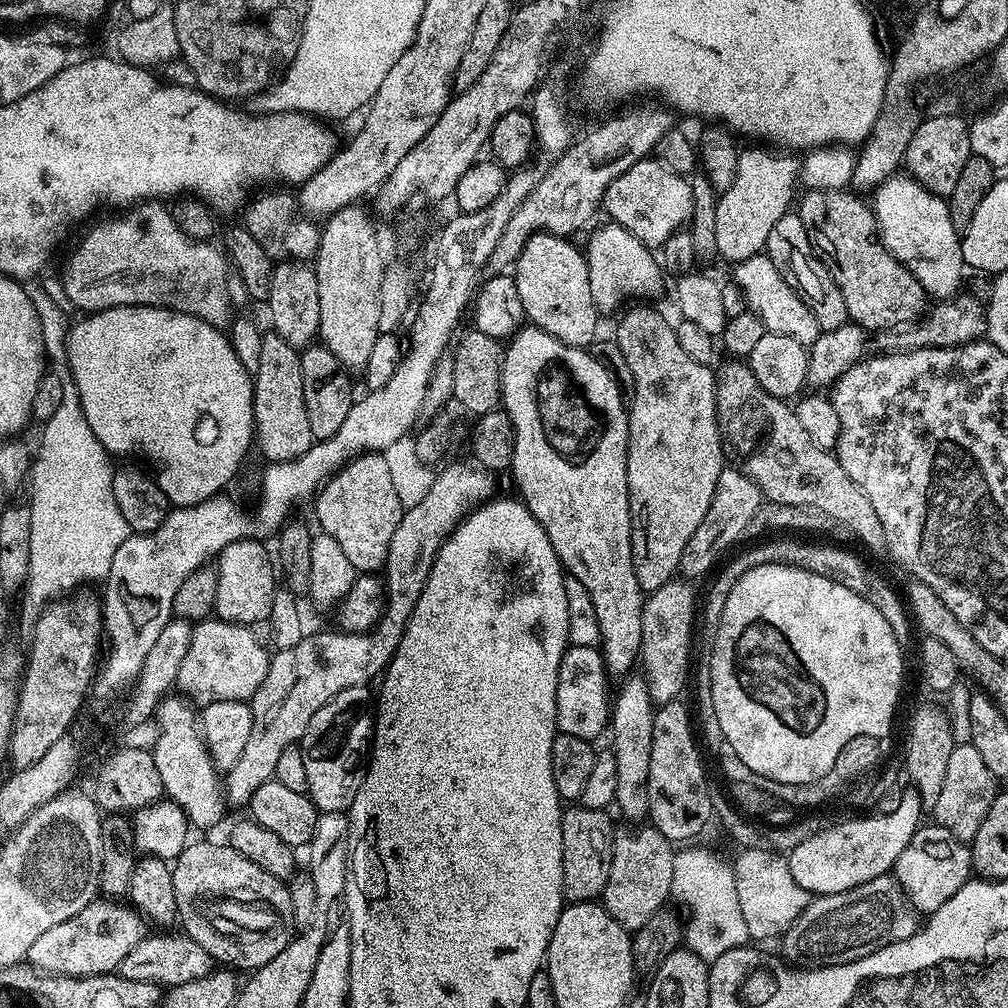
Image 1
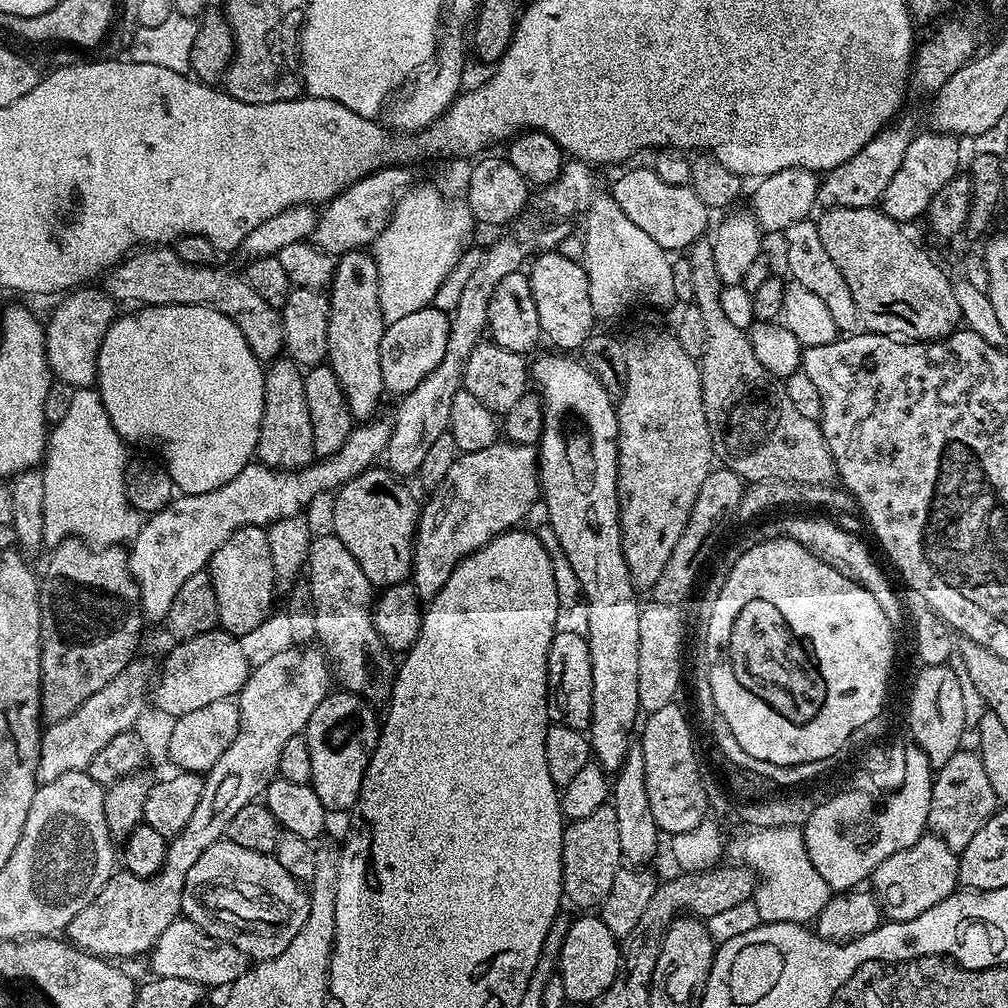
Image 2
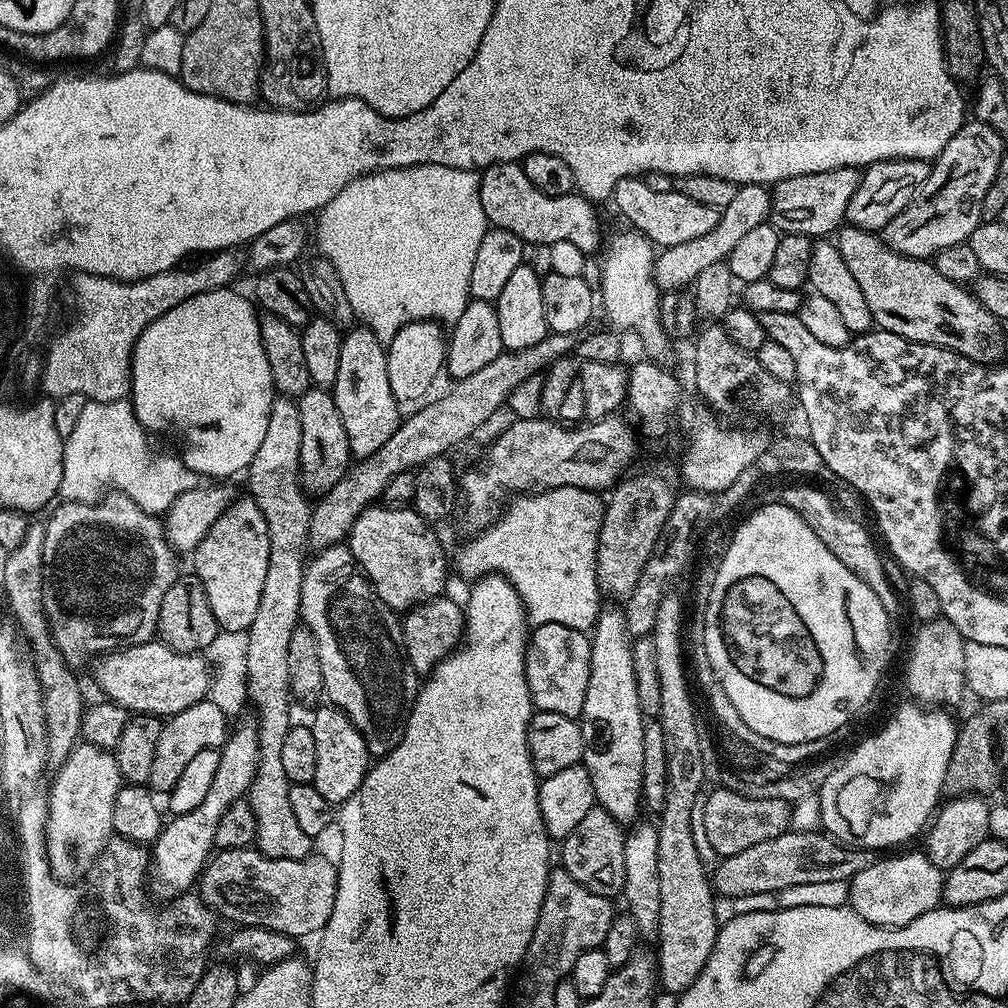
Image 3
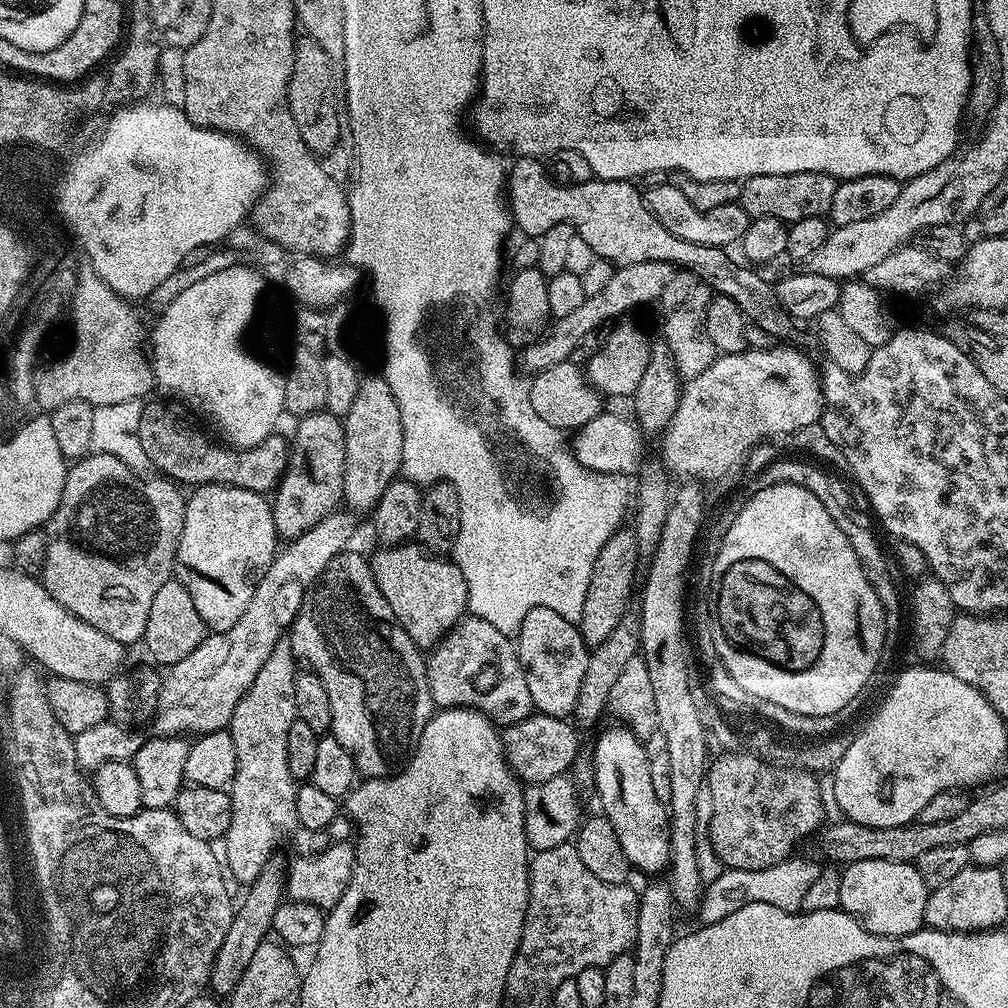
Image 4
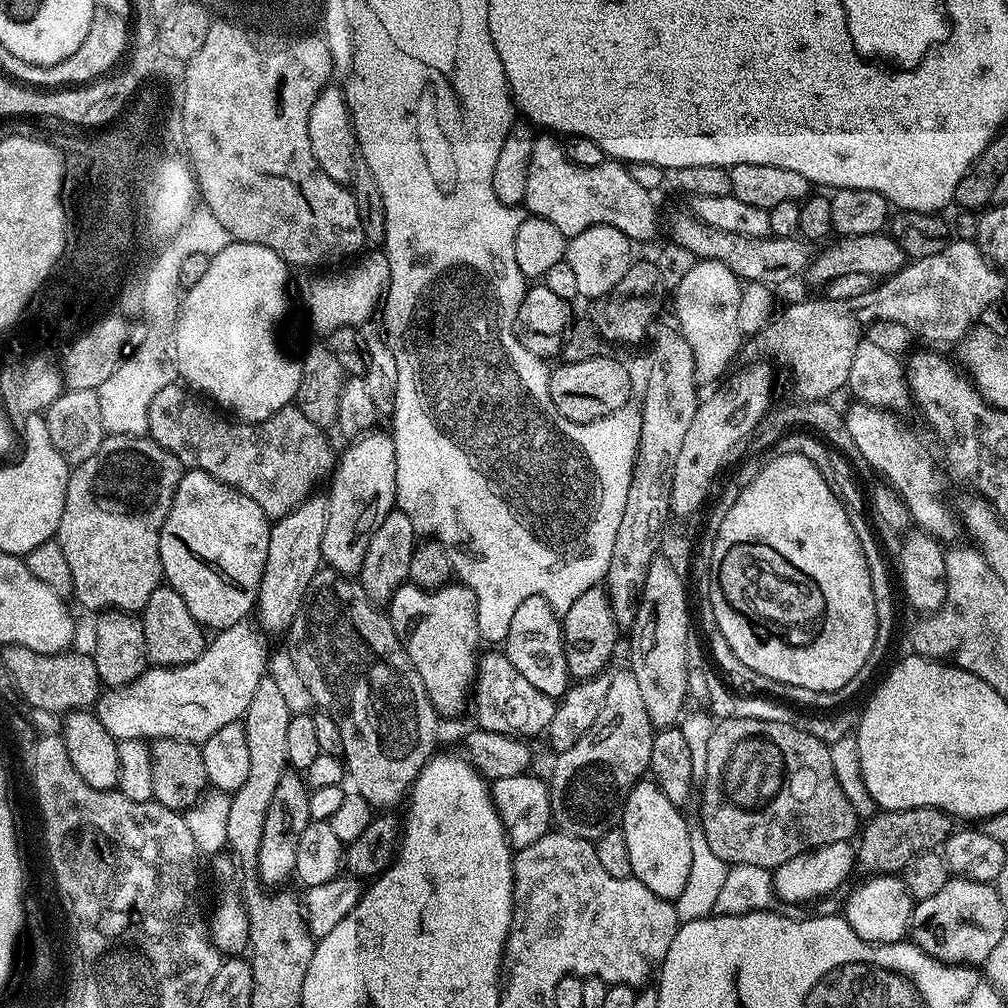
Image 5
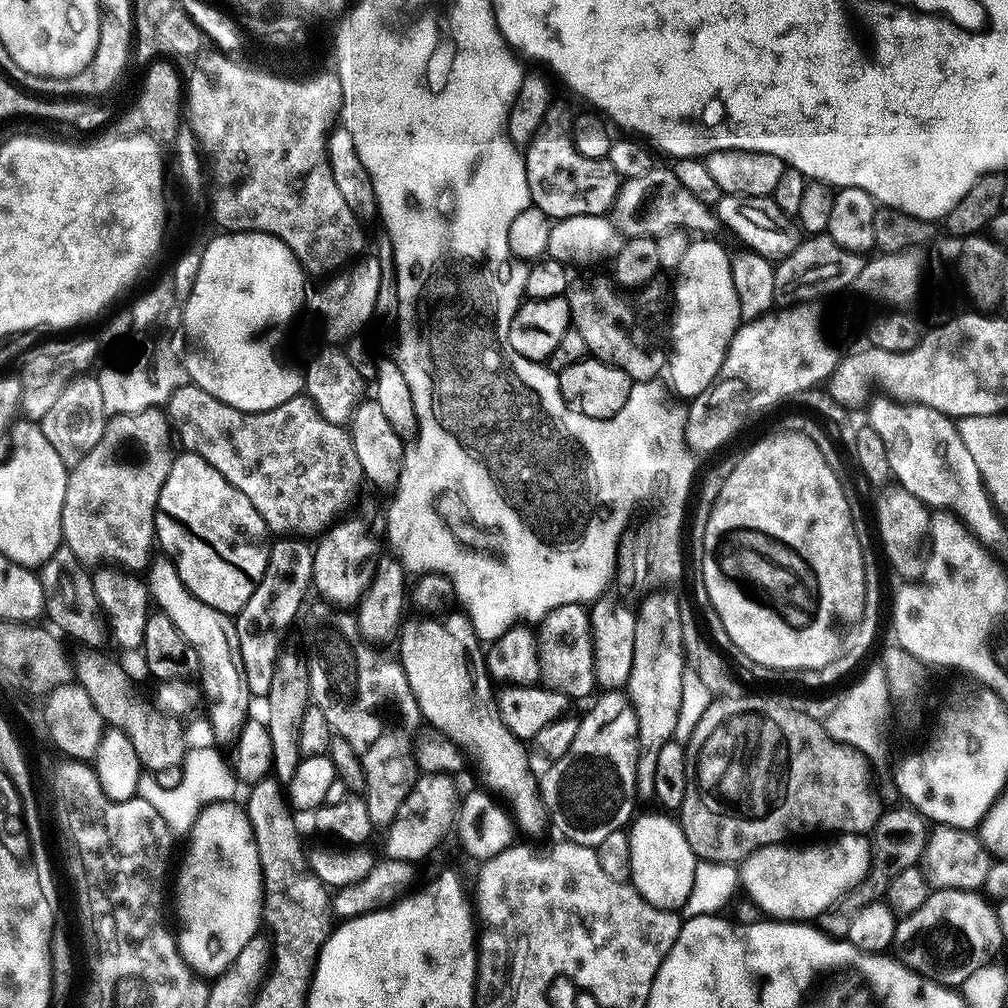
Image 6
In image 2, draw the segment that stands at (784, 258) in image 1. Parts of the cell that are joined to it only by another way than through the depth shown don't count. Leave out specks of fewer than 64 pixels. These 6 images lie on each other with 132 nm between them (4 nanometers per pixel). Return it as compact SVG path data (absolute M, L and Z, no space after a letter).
M809 218L802 222L794 222L794 226L790 226L782 234L782 240L788 243L784 260L788 263L791 279L797 284L806 286L806 290L818 294L818 298L826 302L830 314L834 317L834 326L837 330L844 334L851 333L860 324L858 306L854 306L854 298L850 295L850 286L846 286L846 278L842 278L838 266L830 262L830 254L826 254L825 248L822 247L822 238L818 238L816 229L816 220Z

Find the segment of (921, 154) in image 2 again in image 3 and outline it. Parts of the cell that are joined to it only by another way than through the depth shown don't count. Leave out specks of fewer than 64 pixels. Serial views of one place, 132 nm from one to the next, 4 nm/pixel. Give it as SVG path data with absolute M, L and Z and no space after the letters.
M883 160L867 165L858 182L858 190L854 190L854 198L850 198L850 206L846 206L845 221L851 227L879 233L895 216L902 214L906 206L910 206L931 173L932 164L927 160Z

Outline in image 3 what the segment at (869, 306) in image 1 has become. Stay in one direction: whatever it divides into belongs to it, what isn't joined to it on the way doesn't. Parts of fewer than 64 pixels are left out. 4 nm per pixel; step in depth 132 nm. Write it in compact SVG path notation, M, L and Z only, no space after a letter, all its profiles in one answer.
M851 226L841 227L835 233L834 243L840 247L842 262L846 262L850 274L854 274L854 279L861 287L870 305L873 325L879 331L898 334L919 344L937 344L985 366L999 361L996 359L1004 352L1005 325L994 314L990 314L990 310L986 310L986 306L982 306L982 302L965 285L950 282L950 278L942 278L935 263L898 254L877 233Z

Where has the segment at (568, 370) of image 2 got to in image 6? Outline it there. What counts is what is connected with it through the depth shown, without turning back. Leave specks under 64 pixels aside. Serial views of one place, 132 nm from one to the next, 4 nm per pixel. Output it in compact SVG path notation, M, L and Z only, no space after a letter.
M663 811L637 815L627 829L630 842L630 883L636 893L655 908L665 908L668 912L683 909L690 896L690 886L694 884L694 870L698 858L686 842L686 834L680 829L679 819L670 817Z

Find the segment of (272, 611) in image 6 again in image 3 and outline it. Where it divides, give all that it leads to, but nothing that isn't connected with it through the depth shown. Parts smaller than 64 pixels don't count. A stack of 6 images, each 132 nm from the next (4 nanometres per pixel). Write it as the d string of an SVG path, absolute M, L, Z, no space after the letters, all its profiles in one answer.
M309 387L308 391L298 397L298 403L302 418L300 483L309 494L323 494L348 473L353 459L350 442L346 438L346 426L342 426L342 414L338 414L338 406L327 388Z

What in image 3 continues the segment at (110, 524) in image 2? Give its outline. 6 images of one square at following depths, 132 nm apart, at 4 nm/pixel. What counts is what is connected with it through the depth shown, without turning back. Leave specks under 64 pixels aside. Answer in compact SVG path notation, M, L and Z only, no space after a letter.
M127 399L114 402L89 400L86 406L82 406L82 415L78 417L78 423L74 425L73 432L64 437L62 482L59 495L64 500L95 502L109 490L115 490L117 493L130 497L135 504L142 506L142 510L157 514L167 513L168 507L179 496L186 494L186 490L194 490L198 487L198 477L184 465L179 455L155 456L148 449L148 440L150 440L149 433L145 432L138 422L132 405Z

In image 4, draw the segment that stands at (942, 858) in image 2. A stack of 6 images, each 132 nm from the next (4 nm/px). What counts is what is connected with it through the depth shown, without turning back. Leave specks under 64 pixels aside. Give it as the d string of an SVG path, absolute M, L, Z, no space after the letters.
M863 860L847 865L839 875L842 878L840 908L854 916L867 932L879 936L915 936L925 927L924 911L930 889L915 863Z

